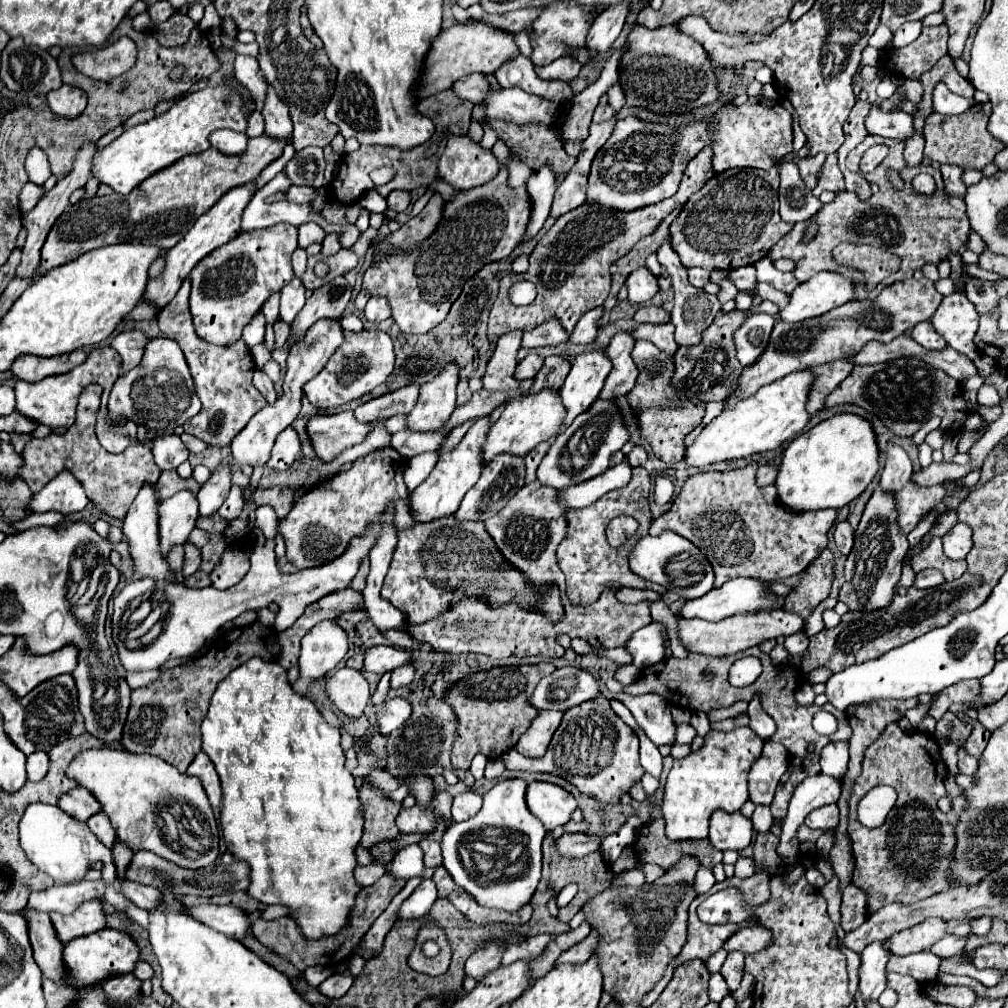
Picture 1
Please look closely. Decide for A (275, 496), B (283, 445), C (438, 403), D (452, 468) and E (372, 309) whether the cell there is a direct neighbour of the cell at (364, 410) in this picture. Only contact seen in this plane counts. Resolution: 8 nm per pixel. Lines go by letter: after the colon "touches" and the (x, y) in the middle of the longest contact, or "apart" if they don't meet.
A: apart
B: apart
C: touches (416, 400)
D: apart
E: apart

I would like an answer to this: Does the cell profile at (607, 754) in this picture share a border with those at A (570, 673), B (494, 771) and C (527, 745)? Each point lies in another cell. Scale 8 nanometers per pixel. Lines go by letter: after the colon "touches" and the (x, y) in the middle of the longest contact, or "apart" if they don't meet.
A: touches (582, 702)
B: touches (503, 763)
C: touches (547, 746)

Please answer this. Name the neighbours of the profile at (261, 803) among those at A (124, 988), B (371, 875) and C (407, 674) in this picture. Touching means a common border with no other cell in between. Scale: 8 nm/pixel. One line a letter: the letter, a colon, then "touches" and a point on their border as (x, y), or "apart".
A: apart
B: touches (355, 878)
C: apart

